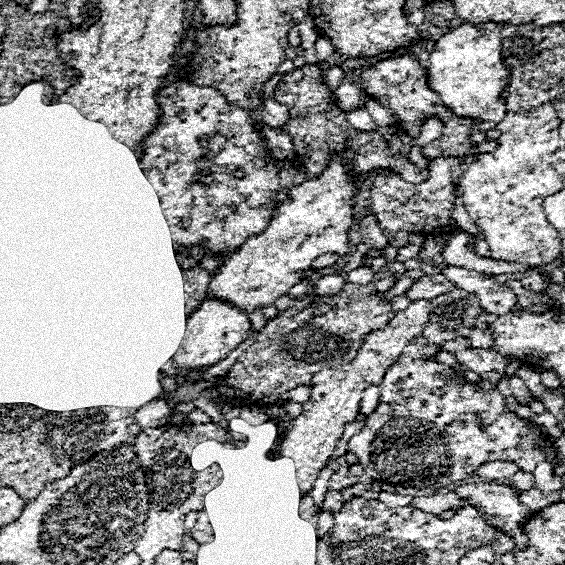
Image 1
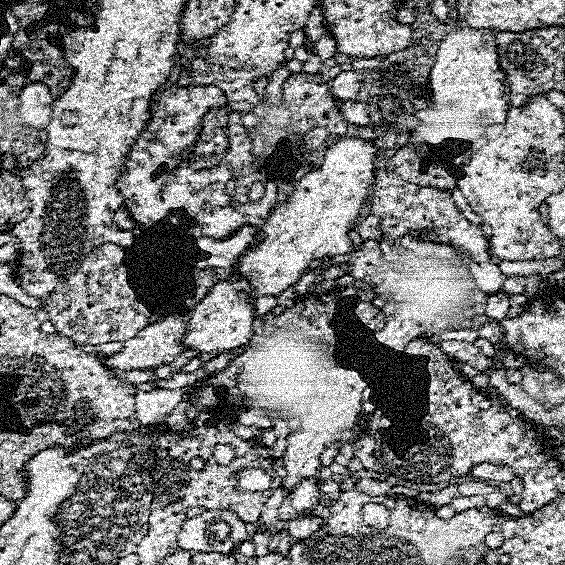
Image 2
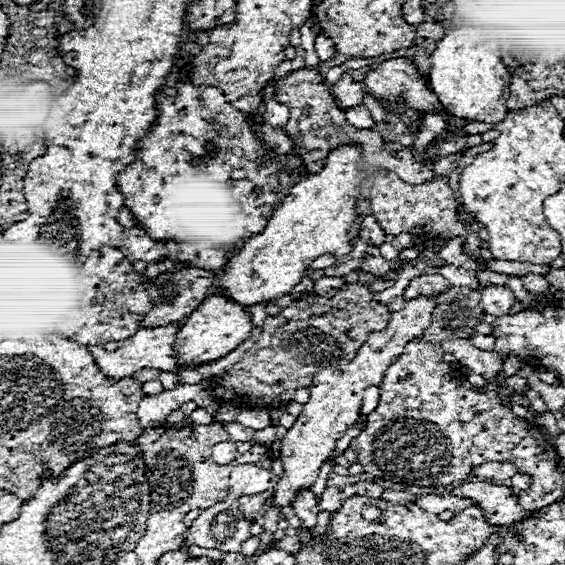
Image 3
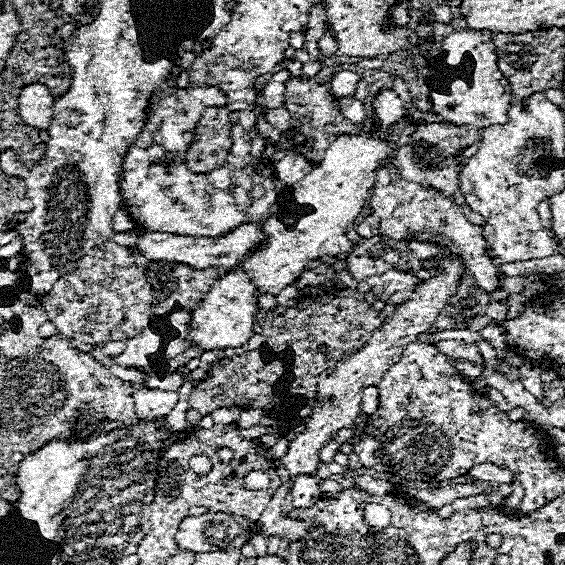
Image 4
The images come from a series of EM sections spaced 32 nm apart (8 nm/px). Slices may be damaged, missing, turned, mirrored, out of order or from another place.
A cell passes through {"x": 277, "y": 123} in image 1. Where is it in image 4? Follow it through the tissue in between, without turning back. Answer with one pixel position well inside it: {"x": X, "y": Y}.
{"x": 278, "y": 118}

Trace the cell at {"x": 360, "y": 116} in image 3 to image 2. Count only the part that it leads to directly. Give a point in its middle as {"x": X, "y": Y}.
{"x": 353, "y": 111}

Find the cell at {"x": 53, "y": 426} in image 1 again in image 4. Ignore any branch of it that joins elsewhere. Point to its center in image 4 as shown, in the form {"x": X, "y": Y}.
{"x": 27, "y": 390}

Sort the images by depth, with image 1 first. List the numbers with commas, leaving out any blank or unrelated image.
1, 3, 2, 4

